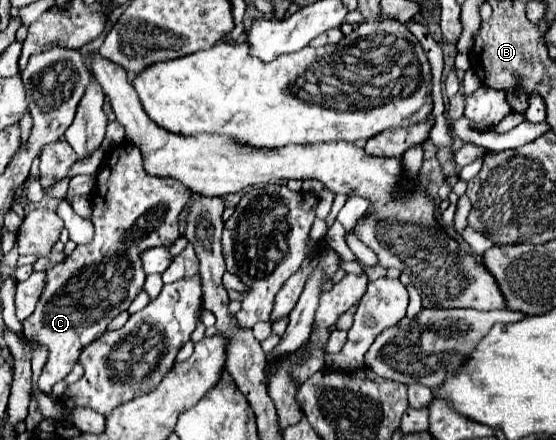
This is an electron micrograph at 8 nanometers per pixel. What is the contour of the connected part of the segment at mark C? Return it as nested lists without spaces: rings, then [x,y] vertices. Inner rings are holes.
[[[121,143],[107,151],[91,191],[91,223],[95,235],[91,243],[77,245],[63,263],[47,269],[37,307],[23,321],[25,337],[49,347],[49,361],[37,379],[39,393],[51,395],[53,385],[69,375],[81,351],[101,337],[109,321],[121,311],[127,311],[143,291],[147,273],[141,265],[141,253],[157,245],[173,245],[179,237],[179,213],[189,199],[191,191],[175,179],[145,175],[141,153],[133,143]]]

